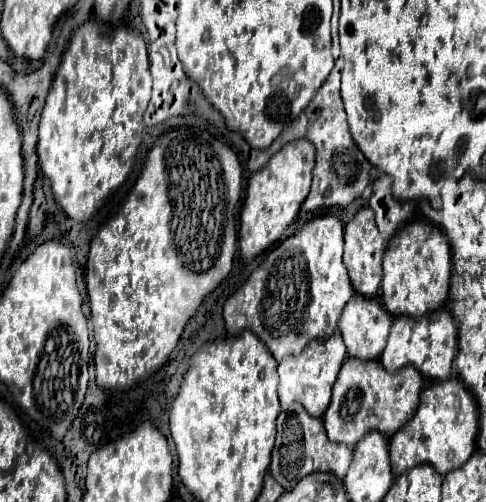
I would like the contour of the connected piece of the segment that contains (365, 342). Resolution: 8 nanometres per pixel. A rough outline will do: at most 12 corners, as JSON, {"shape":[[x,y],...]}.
{"shape":[[354,295],[338,321],[348,357],[378,359],[392,317]]}

